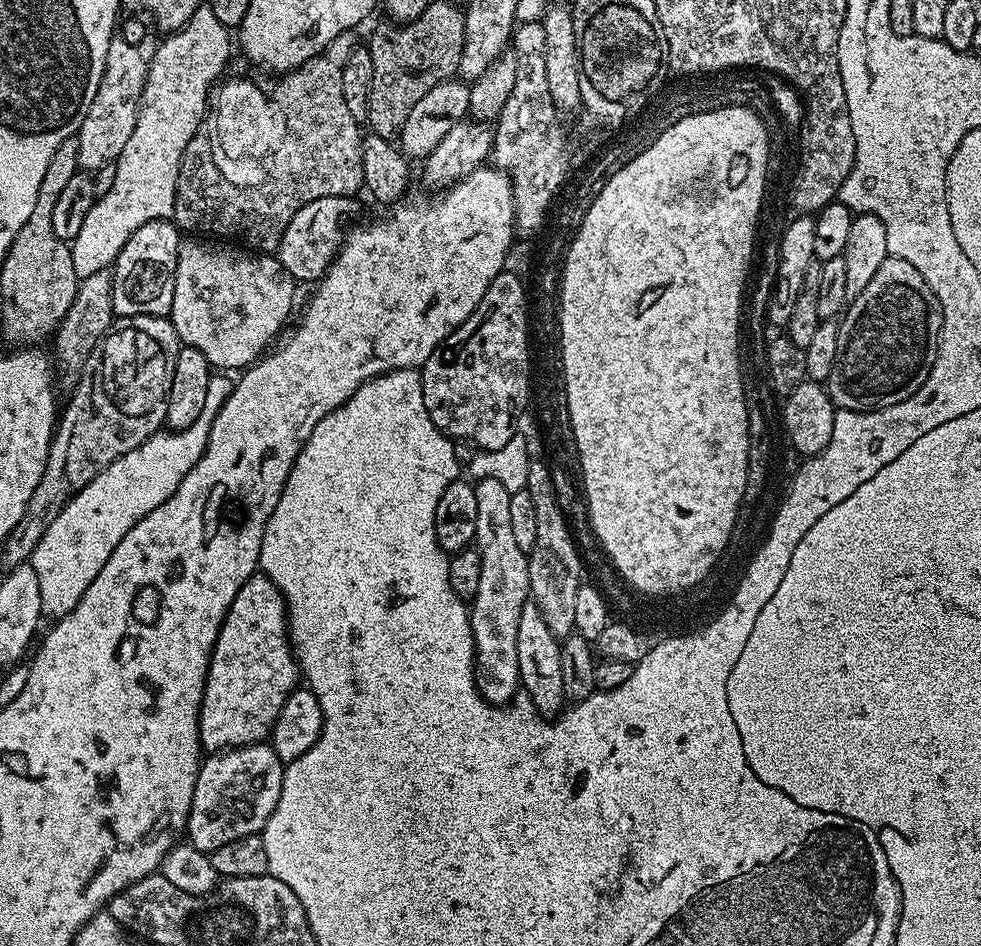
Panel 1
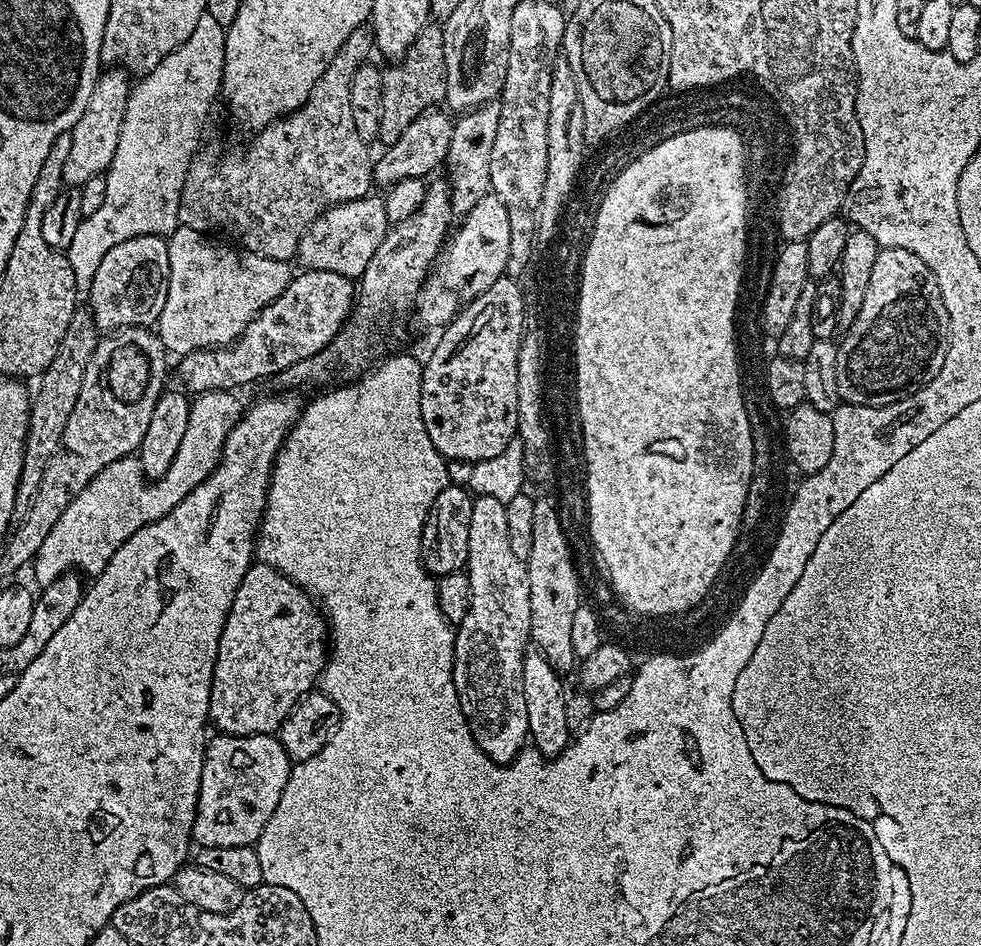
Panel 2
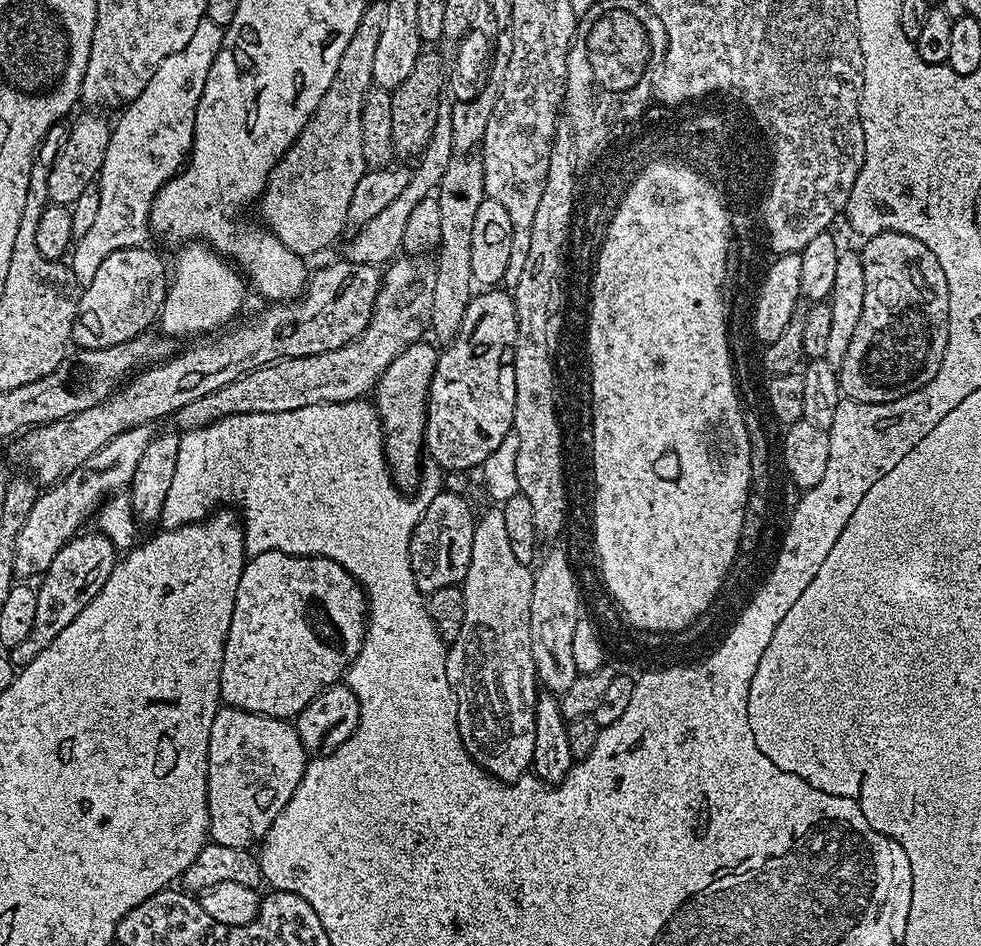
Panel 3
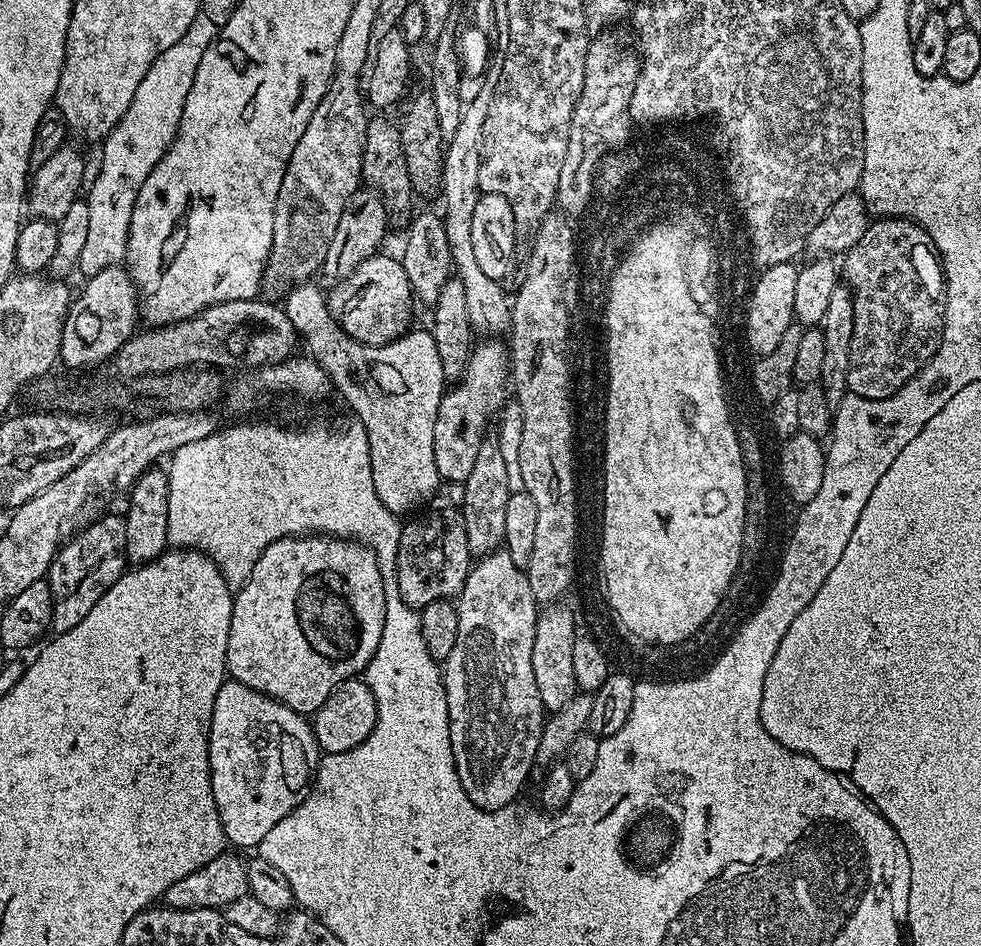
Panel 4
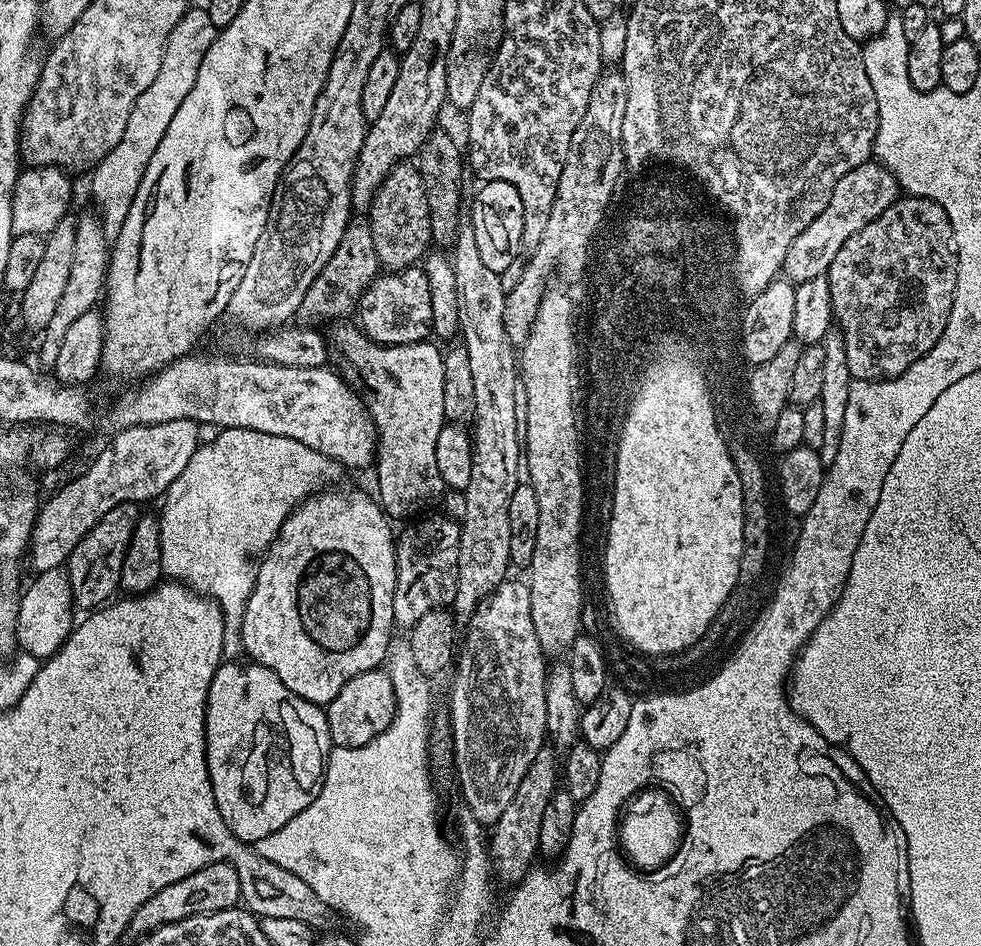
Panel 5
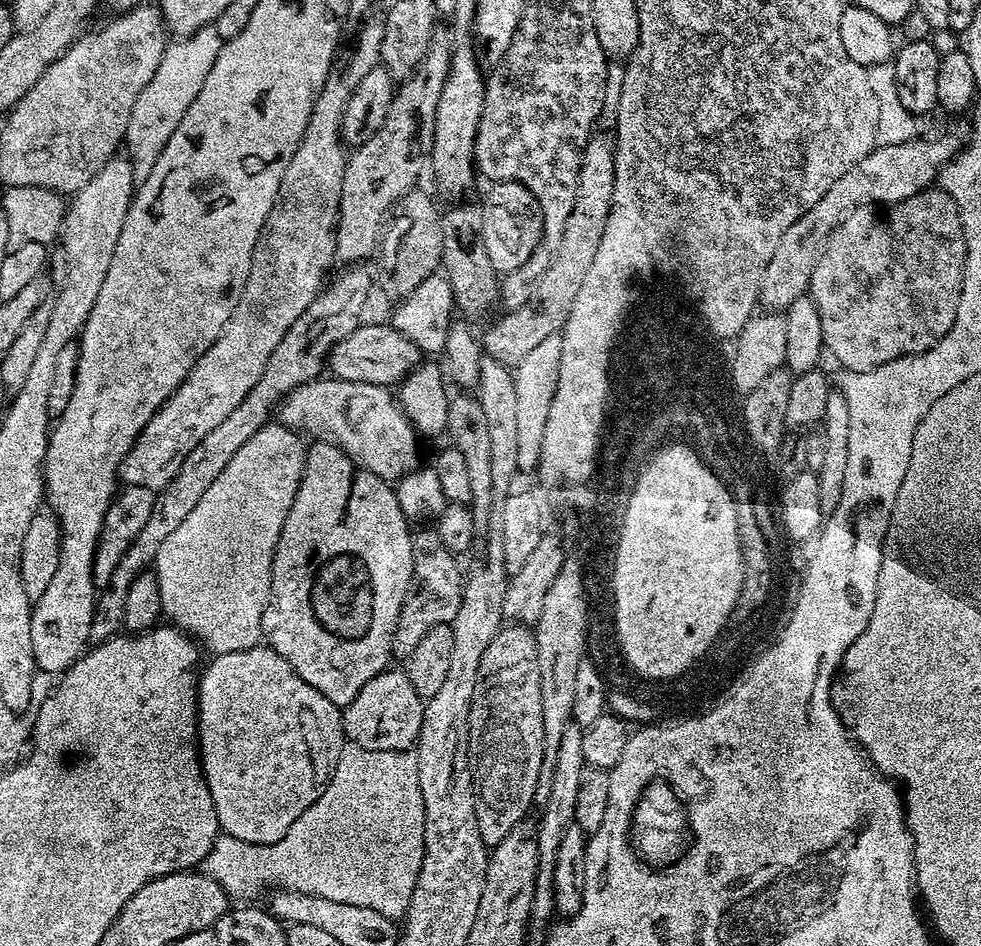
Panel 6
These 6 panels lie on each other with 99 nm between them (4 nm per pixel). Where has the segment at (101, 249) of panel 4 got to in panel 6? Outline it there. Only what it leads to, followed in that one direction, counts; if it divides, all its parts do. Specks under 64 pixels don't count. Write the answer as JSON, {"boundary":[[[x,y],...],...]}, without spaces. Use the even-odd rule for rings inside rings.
{"boundary":[[[209,26],[194,30],[189,36],[173,39],[165,47],[158,70],[154,70],[150,82],[146,82],[142,94],[136,96],[122,141],[123,151],[132,161],[132,171],[137,177],[150,174],[158,154],[162,154],[162,146],[170,142],[170,134],[174,134],[182,114],[186,114],[190,102],[194,102],[198,90],[202,90],[202,82],[206,82],[206,74],[210,74],[210,66],[214,66],[214,58],[218,58],[221,43],[216,27]]]}

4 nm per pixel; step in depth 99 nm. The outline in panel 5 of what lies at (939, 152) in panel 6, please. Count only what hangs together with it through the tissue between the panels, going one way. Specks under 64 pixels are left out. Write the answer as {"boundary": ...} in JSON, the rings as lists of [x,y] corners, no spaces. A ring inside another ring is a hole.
{"boundary":[[[869,162],[850,170],[850,174],[842,174],[842,178],[838,178],[838,186],[834,186],[834,194],[830,194],[830,202],[826,202],[826,210],[822,210],[822,214],[818,214],[818,218],[814,218],[814,222],[810,222],[810,226],[806,226],[806,230],[790,242],[782,267],[787,279],[797,285],[825,275],[834,254],[842,250],[846,238],[862,230],[862,226],[874,222],[874,218],[878,218],[878,214],[896,203],[897,199],[897,182],[879,162]]]}

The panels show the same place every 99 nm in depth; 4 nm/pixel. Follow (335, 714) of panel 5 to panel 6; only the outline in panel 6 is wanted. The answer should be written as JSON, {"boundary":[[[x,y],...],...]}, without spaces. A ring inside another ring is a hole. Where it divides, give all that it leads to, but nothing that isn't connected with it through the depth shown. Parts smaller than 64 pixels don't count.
{"boundary":[[[402,670],[379,672],[358,690],[358,694],[342,709],[342,727],[349,745],[366,750],[408,750],[413,747],[422,726],[424,700],[415,692]]]}

